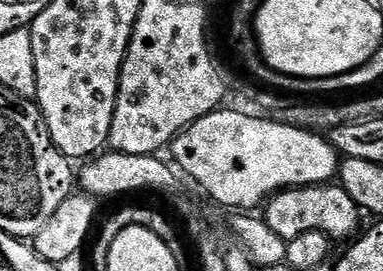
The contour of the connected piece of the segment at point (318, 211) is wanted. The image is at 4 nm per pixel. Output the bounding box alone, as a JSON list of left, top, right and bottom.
[263,181,363,241]

